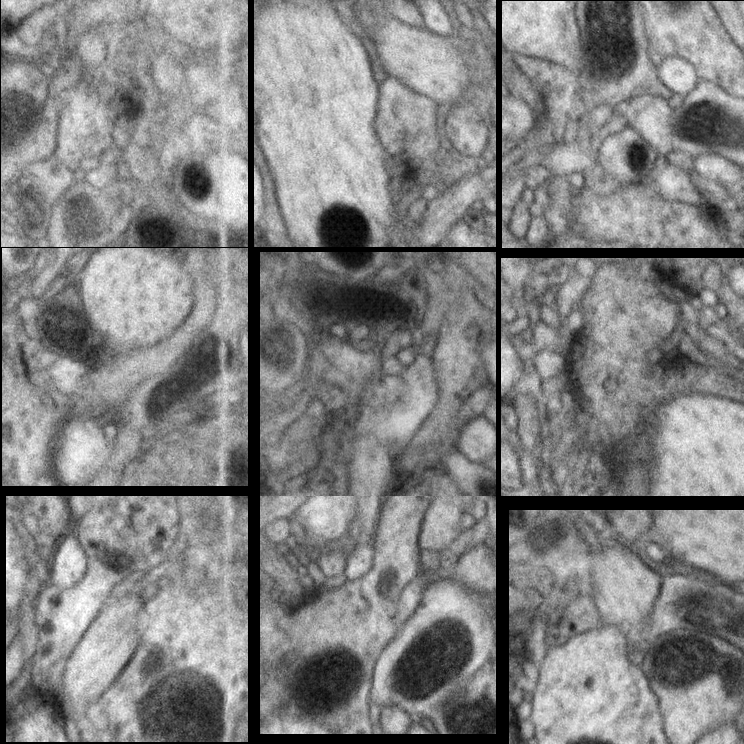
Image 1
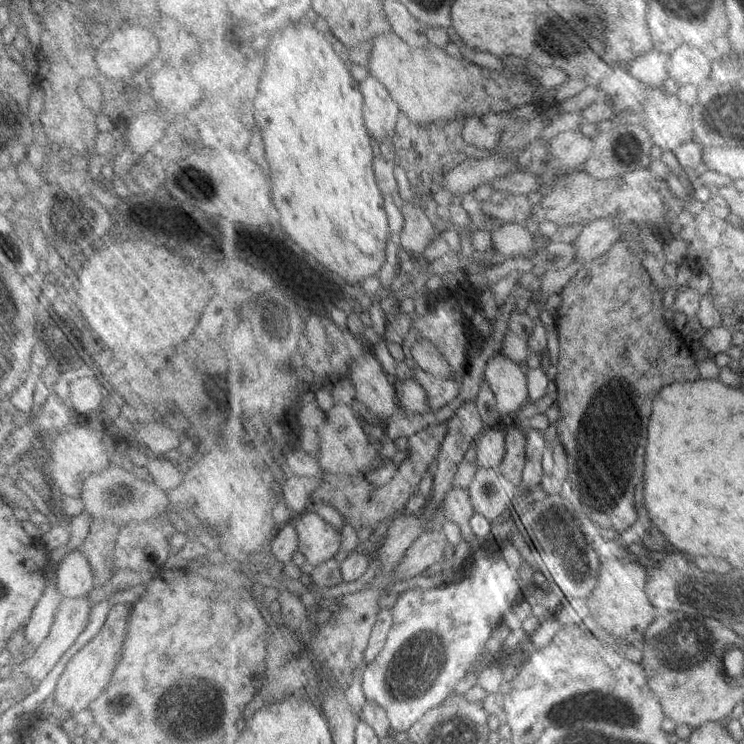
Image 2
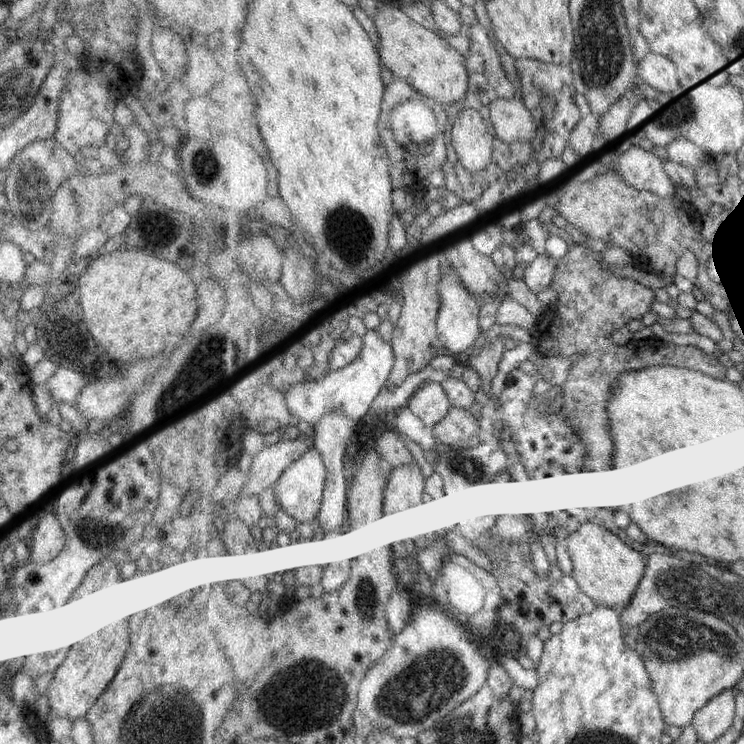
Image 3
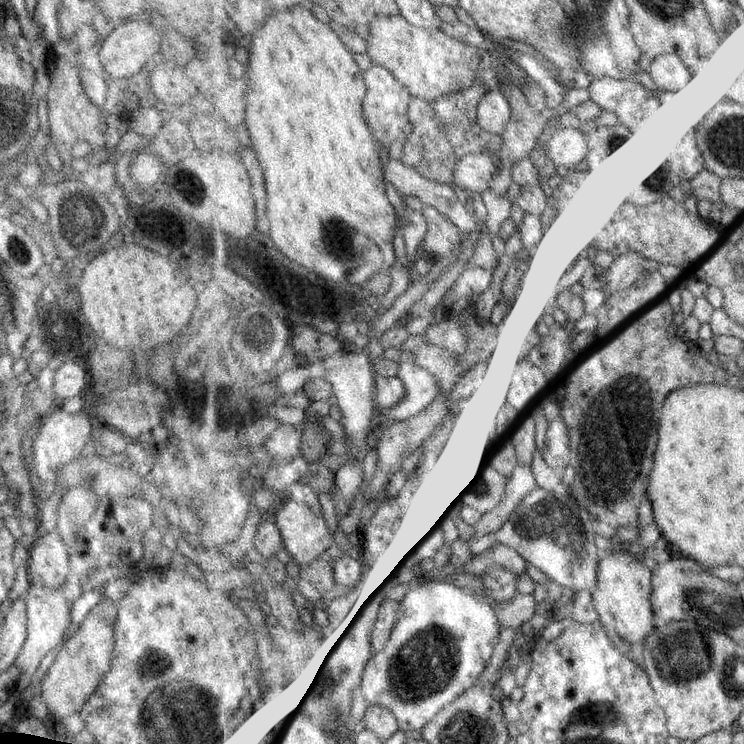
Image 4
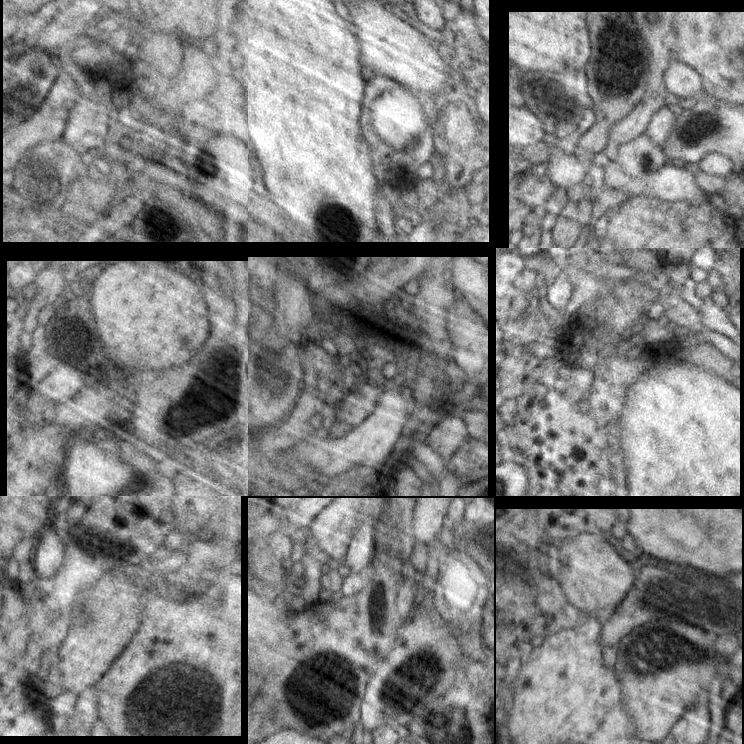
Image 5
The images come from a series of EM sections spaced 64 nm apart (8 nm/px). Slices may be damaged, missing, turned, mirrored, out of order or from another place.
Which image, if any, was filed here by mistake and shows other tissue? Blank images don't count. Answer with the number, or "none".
none

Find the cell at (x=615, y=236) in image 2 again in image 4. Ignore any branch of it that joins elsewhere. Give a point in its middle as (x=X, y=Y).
(x=621, y=276)

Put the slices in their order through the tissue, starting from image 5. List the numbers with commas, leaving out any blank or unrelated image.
5, 3, 1, 4, 2

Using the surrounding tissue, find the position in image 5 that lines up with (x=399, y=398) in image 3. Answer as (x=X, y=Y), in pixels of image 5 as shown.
(x=420, y=437)

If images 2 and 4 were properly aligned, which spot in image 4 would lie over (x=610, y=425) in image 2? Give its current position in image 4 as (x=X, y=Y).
(x=618, y=422)

